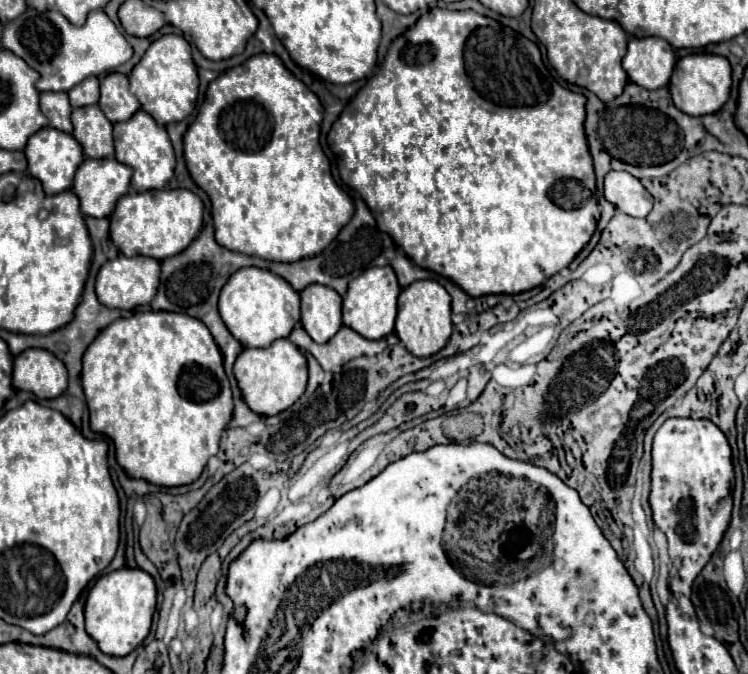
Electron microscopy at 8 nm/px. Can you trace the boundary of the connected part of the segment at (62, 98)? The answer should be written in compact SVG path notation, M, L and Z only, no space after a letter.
M42 92L40 94L40 108L44 112L44 116L50 120L50 126L62 132L72 132L72 122L70 122L70 114L72 114L72 106L68 102L68 94L66 92Z

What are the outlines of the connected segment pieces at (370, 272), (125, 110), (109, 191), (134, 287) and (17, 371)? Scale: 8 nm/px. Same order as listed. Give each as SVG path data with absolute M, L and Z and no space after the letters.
M392 266L368 268L356 280L352 280L348 286L348 292L344 296L344 306L342 306L344 326L352 328L366 340L380 340L380 338L392 334L394 320L396 320L396 302L398 302L400 290L402 288L396 280Z
M112 72L104 76L100 80L100 92L102 96L100 96L98 106L102 108L102 112L108 116L112 124L124 122L130 116L134 116L134 112L140 110L140 102L128 90L128 76L124 74Z
M86 158L76 170L72 186L72 190L80 198L82 214L92 218L108 218L116 206L116 200L130 190L130 178L132 178L132 168L120 164L116 158L104 158L104 160Z
M124 254L108 260L96 278L96 296L108 308L120 310L134 310L136 306L146 306L154 298L160 284L160 262L148 256L134 256L128 258Z
M30 348L14 358L12 382L16 390L32 392L38 398L56 398L68 386L68 372L52 352Z

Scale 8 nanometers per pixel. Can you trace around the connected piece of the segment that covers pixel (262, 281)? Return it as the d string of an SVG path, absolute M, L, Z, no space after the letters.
M240 268L220 292L220 316L226 328L246 348L266 348L278 338L286 338L300 322L300 294L280 276L262 268Z

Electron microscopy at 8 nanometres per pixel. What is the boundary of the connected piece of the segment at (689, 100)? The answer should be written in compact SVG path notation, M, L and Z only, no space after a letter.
M688 54L678 60L672 80L670 80L670 94L678 110L690 116L704 116L704 114L714 114L718 112L732 88L732 68L724 56L716 54Z

